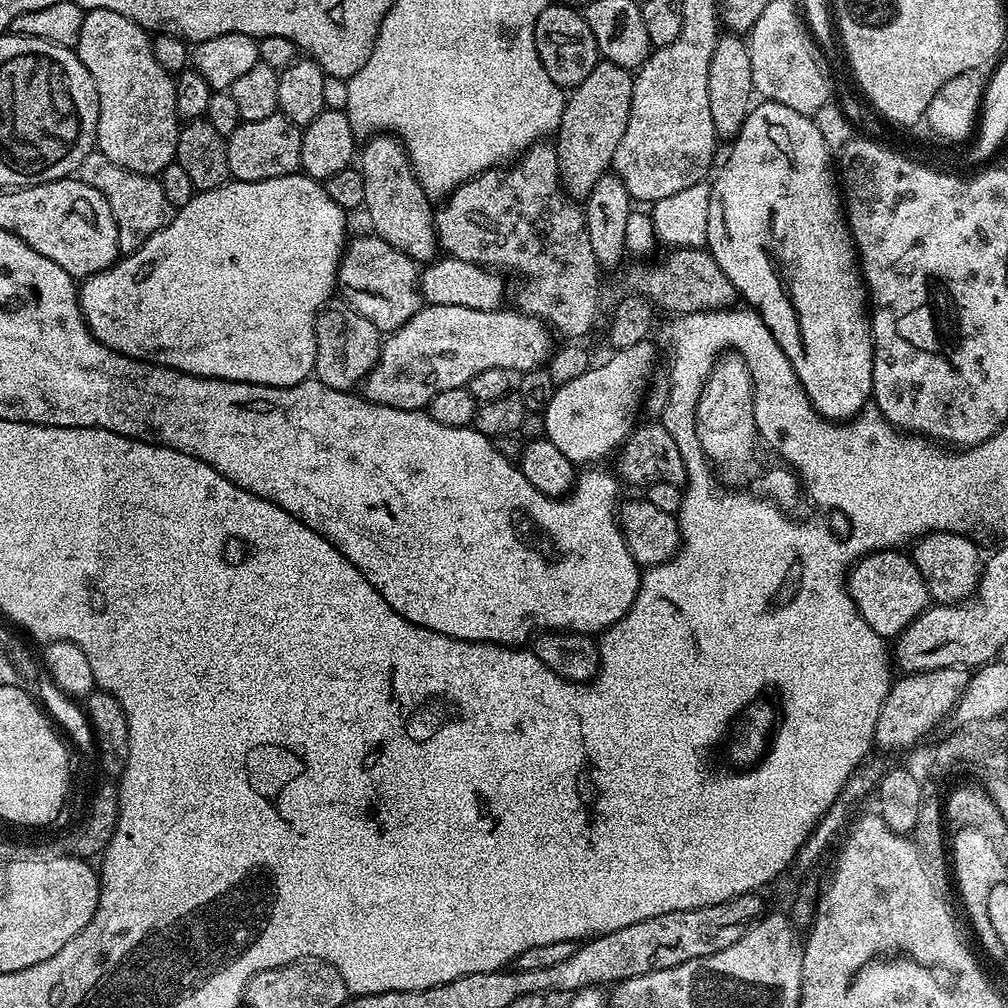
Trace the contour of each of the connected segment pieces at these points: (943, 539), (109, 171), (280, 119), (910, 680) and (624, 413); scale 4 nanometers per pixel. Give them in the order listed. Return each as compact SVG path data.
M925 532L911 545L910 555L922 578L928 587L928 595L937 604L959 604L961 600L967 600L975 593L980 583L982 571L982 556L980 560L980 548L972 541L971 535L963 532Z
M93 150L82 158L78 179L94 186L110 202L114 222L118 226L118 246L121 253L136 252L158 230L162 230L176 217L176 207L166 198L156 176L143 176L134 170L114 166L100 151Z
M279 114L270 118L258 118L258 122L243 121L234 130L228 142L228 171L233 181L258 182L266 178L295 176L301 171L301 129L294 122Z
M934 668L925 672L910 672L893 679L892 688L882 702L882 711L878 714L876 744L884 748L911 749L919 745L928 735L927 732L956 707L956 701L968 684L970 672L962 668Z
M646 339L642 342L634 342L634 346L613 351L611 353L613 356L605 364L600 364L597 368L596 365L589 367L588 372L582 374L582 378L574 378L574 382L566 382L557 387L556 400L560 402L568 400L568 425L564 428L564 440L562 439L566 458L581 462L580 460L596 460L599 456L610 455L611 457L624 443L625 438L637 423L636 410L638 414L638 409L642 404L642 393L648 387L656 368L654 367L656 348L652 343L651 339Z

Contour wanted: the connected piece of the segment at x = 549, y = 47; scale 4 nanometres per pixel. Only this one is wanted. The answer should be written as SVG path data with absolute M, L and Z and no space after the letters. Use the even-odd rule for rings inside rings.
M549 3L538 15L534 42L546 74L550 74L556 85L565 90L577 88L590 74L590 70L594 70L594 66L602 60L600 47L588 21L579 11L575 12L564 4Z

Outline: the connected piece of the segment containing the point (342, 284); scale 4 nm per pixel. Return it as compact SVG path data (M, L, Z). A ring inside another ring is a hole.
M367 234L352 239L344 249L344 256L340 261L337 283L339 291L342 290L343 299L358 310L364 318L369 318L370 322L384 334L391 334L399 329L405 322L409 321L422 307L422 297L420 294L419 273L415 261L402 254L396 247L390 246L383 239L375 234Z

